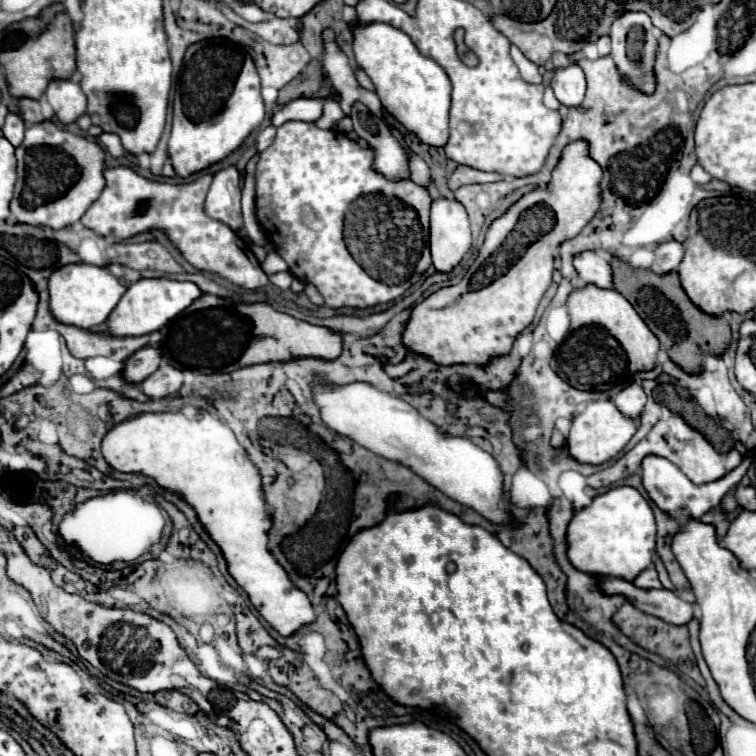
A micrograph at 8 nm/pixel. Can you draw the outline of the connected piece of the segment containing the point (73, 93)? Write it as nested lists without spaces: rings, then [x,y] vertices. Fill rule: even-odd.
[[[51,80],[45,90],[45,96],[55,110],[55,116],[63,124],[75,122],[87,106],[87,98],[81,86],[73,80]]]

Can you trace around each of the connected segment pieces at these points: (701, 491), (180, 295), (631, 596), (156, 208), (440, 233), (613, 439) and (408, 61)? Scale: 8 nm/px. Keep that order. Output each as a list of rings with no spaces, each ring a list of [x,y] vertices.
[[[749,450],[743,456],[743,462],[733,468],[731,472],[727,472],[727,476],[723,476],[721,480],[715,482],[707,482],[707,484],[693,484],[691,480],[687,480],[687,476],[683,476],[683,472],[679,472],[679,468],[675,468],[675,464],[671,464],[667,458],[657,456],[657,454],[649,454],[643,464],[641,464],[641,478],[643,478],[643,488],[647,490],[647,494],[651,496],[651,500],[663,508],[663,512],[671,512],[671,516],[683,514],[683,516],[695,516],[701,518],[707,510],[715,508],[721,498],[727,494],[729,488],[733,488],[735,484],[741,482],[743,474],[749,470],[751,466],[751,454],[753,450]]]
[[[145,278],[127,288],[119,308],[111,312],[107,324],[113,336],[141,336],[161,330],[167,322],[171,322],[179,312],[189,308],[203,292],[197,284],[187,280],[169,280],[169,278]]]
[[[601,578],[601,584],[605,592],[619,592],[641,612],[663,618],[669,624],[687,624],[693,618],[693,606],[681,600],[673,590],[643,590],[623,578]]]
[[[115,166],[105,170],[107,186],[101,196],[91,204],[91,208],[83,214],[83,226],[101,234],[101,236],[117,236],[117,238],[133,238],[141,232],[161,230],[173,248],[181,252],[181,256],[193,264],[197,270],[207,270],[227,278],[229,282],[243,288],[259,288],[269,282],[261,264],[245,244],[245,240],[235,234],[227,224],[213,220],[205,214],[203,202],[207,188],[213,180],[211,174],[199,176],[187,184],[171,184],[161,182],[157,178],[145,178],[137,174],[129,166]]]
[[[435,198],[431,204],[429,248],[433,266],[451,272],[471,248],[471,226],[465,206],[459,200]]]
[[[595,400],[595,402],[589,402],[579,416],[573,418],[573,424],[567,436],[567,446],[571,456],[577,458],[579,462],[603,464],[615,458],[627,446],[627,442],[633,438],[637,428],[639,428],[639,418],[625,416],[621,410],[617,410],[617,406],[611,400]]]
[[[351,6],[343,8],[343,20],[353,34],[353,52],[357,64],[375,84],[383,108],[395,116],[409,132],[415,132],[429,146],[445,146],[449,138],[449,106],[451,80],[447,72],[433,60],[423,56],[413,40],[391,24],[361,24]]]

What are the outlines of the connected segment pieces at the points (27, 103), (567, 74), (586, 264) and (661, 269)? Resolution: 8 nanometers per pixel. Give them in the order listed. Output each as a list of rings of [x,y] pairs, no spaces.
[[[21,98],[21,100],[17,100],[17,106],[19,106],[21,118],[25,120],[25,124],[35,124],[39,120],[45,120],[45,116],[41,112],[41,104],[37,100]]]
[[[569,64],[567,68],[555,70],[551,88],[557,100],[565,106],[579,106],[585,96],[585,72],[579,64]]]
[[[585,250],[575,254],[573,266],[587,284],[595,284],[599,288],[613,288],[611,266],[599,250]]]
[[[675,240],[663,242],[663,244],[659,244],[655,248],[655,256],[657,256],[657,260],[651,266],[653,272],[657,272],[657,274],[673,272],[673,270],[677,270],[677,266],[679,266],[679,262],[683,258],[683,244],[675,242]]]

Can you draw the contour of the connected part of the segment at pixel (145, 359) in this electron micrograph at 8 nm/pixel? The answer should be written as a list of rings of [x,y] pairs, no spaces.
[[[145,346],[139,352],[135,352],[135,356],[125,360],[125,368],[123,368],[123,378],[127,382],[143,382],[147,376],[151,376],[159,364],[161,364],[163,352],[159,348],[153,346]]]

